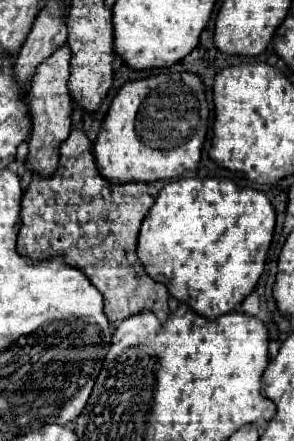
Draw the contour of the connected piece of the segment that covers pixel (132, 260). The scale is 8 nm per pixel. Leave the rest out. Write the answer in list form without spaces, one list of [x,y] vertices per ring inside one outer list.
[[[73,129],[71,135],[67,137],[67,141],[61,145],[61,159],[59,159],[59,167],[57,167],[57,171],[53,173],[53,177],[41,177],[41,175],[33,173],[31,185],[27,187],[27,191],[25,191],[25,195],[23,195],[23,201],[21,201],[21,229],[19,229],[19,237],[17,237],[17,251],[23,253],[25,257],[37,259],[37,261],[39,261],[39,259],[49,259],[49,257],[53,257],[53,255],[63,255],[69,265],[75,265],[75,267],[83,269],[83,271],[91,277],[91,283],[101,291],[101,295],[103,295],[103,299],[105,299],[105,315],[109,317],[111,323],[123,321],[125,317],[131,317],[133,313],[141,313],[141,311],[145,311],[145,309],[151,309],[151,311],[157,315],[159,321],[165,321],[167,315],[169,315],[169,305],[167,305],[167,301],[169,301],[169,291],[167,291],[167,287],[165,287],[163,283],[159,283],[159,281],[155,281],[155,279],[151,279],[151,277],[147,275],[145,265],[139,261],[139,257],[137,257],[137,253],[135,253],[141,221],[143,221],[143,217],[147,215],[147,211],[151,209],[153,201],[155,201],[155,197],[149,193],[149,185],[147,185],[147,183],[111,183],[109,179],[101,177],[101,173],[99,173],[99,169],[97,169],[97,163],[95,163],[95,157],[93,157],[91,141],[87,139],[87,133],[85,133],[83,129]]]

